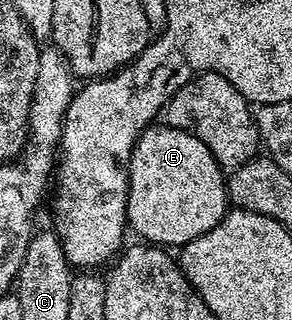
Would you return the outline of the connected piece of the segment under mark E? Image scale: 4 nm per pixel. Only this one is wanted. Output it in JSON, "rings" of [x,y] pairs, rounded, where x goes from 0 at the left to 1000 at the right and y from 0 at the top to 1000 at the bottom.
{"rings":[[[510,391],[497,409],[473,428],[473,441],[452,469],[445,491],[445,516],[438,519],[438,709],[466,719],[483,734],[490,756],[507,766],[545,766],[565,778],[613,778],[634,759],[664,753],[664,741],[692,741],[692,728],[719,728],[719,716],[733,716],[733,703],[747,703],[747,691],[760,691],[760,678],[781,669],[788,638],[781,628],[781,575],[774,569],[771,525],[753,525],[757,500],[733,481],[716,450],[695,447],[678,425],[658,422],[647,409],[627,409],[606,397],[579,397],[572,391]]]}

